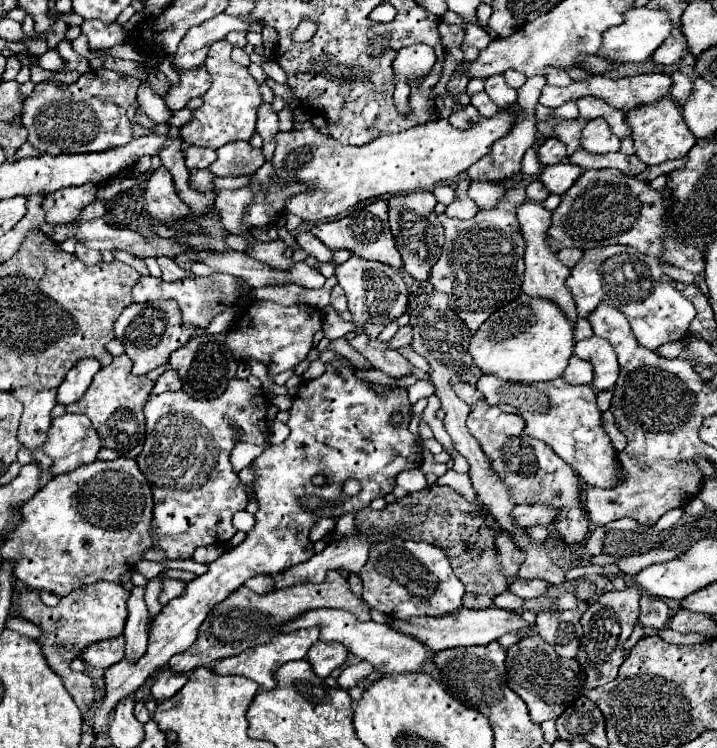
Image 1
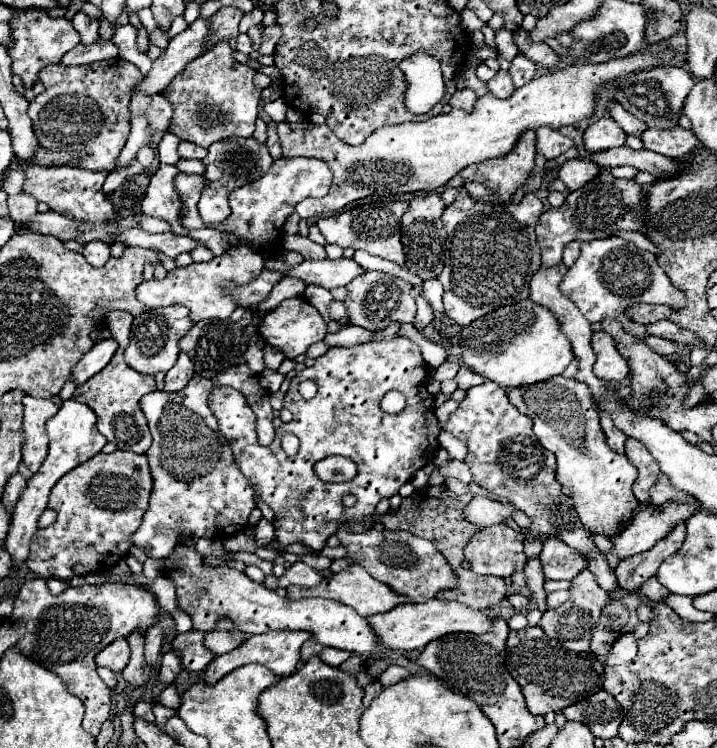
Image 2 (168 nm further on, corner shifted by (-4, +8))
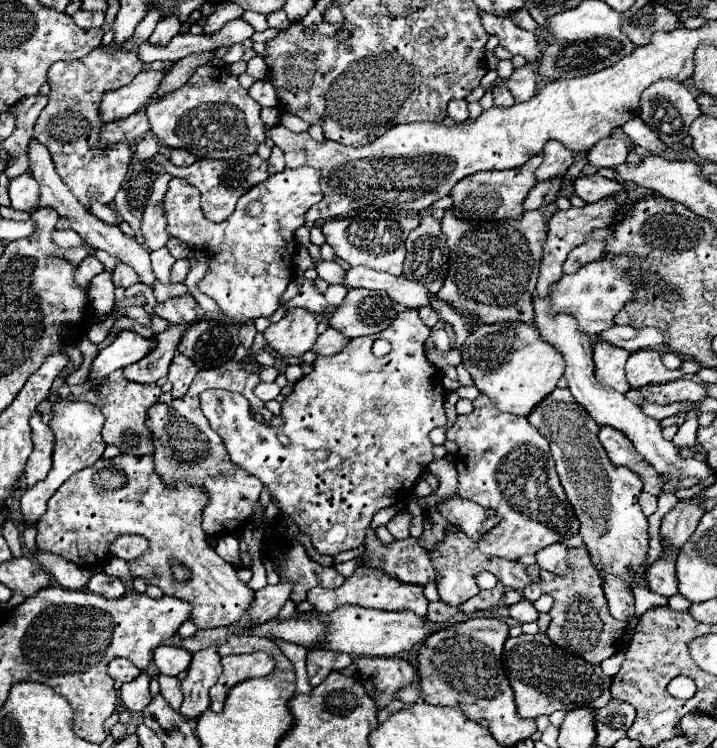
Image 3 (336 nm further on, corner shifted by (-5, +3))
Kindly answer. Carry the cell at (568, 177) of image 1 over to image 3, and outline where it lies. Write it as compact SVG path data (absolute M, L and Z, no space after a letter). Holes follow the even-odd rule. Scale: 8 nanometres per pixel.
M581 175L573 181L573 189L575 189L575 195L579 195L585 203L593 203L607 195L623 191L623 185L619 181L611 181L601 175L589 175L589 177Z

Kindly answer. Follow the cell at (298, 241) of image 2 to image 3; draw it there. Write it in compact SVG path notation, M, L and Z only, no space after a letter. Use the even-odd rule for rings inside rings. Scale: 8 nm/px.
M319 259L315 261L315 271L321 279L325 279L327 283L343 283L343 275L345 275L345 269L335 263L335 261L325 261L325 259Z

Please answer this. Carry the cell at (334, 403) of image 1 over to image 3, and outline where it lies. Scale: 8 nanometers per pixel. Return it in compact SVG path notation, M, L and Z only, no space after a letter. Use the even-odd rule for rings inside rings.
M415 309L411 311L405 311L405 313L399 313L397 319L393 321L391 327L387 327L385 331L376 333L373 335L367 335L367 337L357 337L351 341L351 345L347 345L347 349L343 353L337 353L333 357L317 357L315 363L313 363L313 371L309 375L305 375L301 381L295 383L295 389L293 393L285 399L283 403L283 419L285 423L279 427L267 427L263 423L257 423L253 417L251 417L251 407L249 407L249 401L239 395L239 393L233 393L233 391L225 391L225 389L211 389L211 391L205 391L201 395L201 411L203 415L207 417L207 421L211 423L211 427L219 433L219 437L223 439L229 455L231 455L231 461L241 467L243 471L251 473L253 477L257 477L259 481L263 481L263 485L269 489L271 493L271 499L275 499L277 503L277 509L279 509L279 515L291 519L299 531L307 531L307 535L311 537L311 543L313 547L321 553L321 555L335 555L339 551L347 551L347 549L357 549L365 543L365 533L369 529L369 523L373 519L373 515L383 509L383 507L391 507L391 505L399 505L401 501L407 499L409 491L413 491L417 479L421 477L421 473L425 471L425 467L433 461L433 443L429 439L429 431L433 431L435 427L447 427L447 415L445 415L445 409L443 409L443 401L445 401L445 387L443 387L443 379L439 375L439 369L435 369L433 365L429 365L425 361L425 339L429 337L429 329L427 325L423 325L419 321L419 313ZM375 339L387 339L391 343L391 351L385 355L385 357L375 357L371 353L371 345ZM277 433L287 433L287 437L291 439L291 445L289 447L283 447L279 441L277 441Z

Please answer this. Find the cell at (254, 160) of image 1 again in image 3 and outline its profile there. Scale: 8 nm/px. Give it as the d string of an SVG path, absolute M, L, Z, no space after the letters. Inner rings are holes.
M257 153L253 155L245 155L243 159L199 159L195 161L191 167L173 167L169 161L165 161L165 171L171 173L173 177L183 177L187 179L193 187L197 187L201 191L201 207L203 207L203 215L207 221L213 223L223 223L237 205L237 199L241 195L245 195L253 185L263 183L269 177L269 163L265 159L261 159Z

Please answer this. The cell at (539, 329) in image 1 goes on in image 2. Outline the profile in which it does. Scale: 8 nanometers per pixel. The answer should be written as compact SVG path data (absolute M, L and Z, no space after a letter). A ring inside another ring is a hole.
M522 300L512 306L494 310L488 318L482 316L462 330L462 362L480 376L496 382L502 388L518 388L550 380L566 370L574 360L568 338L560 332L556 316L534 304Z

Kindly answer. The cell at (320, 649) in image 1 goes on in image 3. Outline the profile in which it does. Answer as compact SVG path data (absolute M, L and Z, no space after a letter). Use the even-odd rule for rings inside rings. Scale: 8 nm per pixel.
M309 649L307 651L307 673L311 685L319 685L331 671L341 671L351 665L351 655L337 653L329 649Z

